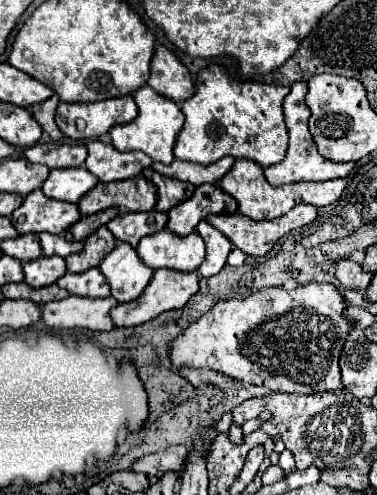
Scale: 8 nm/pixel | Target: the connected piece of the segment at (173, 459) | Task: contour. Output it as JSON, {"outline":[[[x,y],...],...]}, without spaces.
{"outline":[[[168,447],[166,451],[146,455],[146,457],[138,459],[132,465],[132,469],[138,473],[144,473],[148,477],[162,477],[166,471],[180,471],[184,467],[188,449],[186,447],[174,447],[174,449],[176,449],[176,453],[172,451],[172,447]]]}

